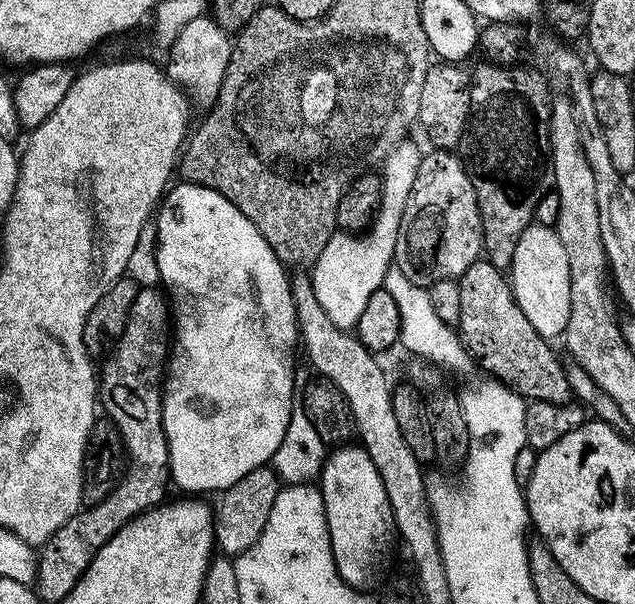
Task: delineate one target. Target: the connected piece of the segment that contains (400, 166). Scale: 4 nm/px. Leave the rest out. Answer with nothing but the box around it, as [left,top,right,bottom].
[311,139,421,331]

